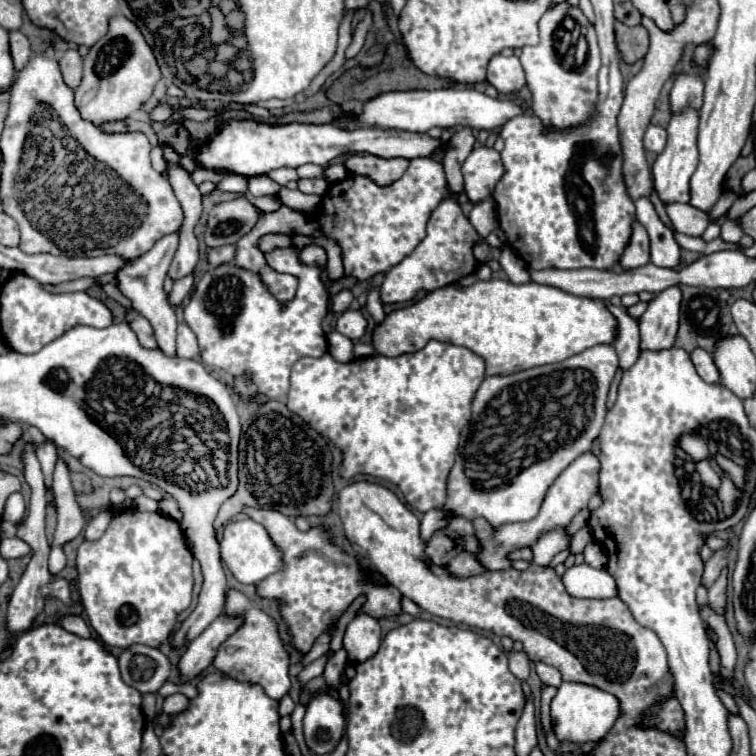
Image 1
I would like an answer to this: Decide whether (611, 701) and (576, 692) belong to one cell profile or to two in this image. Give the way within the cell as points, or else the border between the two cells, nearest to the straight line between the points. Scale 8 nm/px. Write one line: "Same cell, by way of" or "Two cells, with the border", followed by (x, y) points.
Same cell, by way of (594, 695)

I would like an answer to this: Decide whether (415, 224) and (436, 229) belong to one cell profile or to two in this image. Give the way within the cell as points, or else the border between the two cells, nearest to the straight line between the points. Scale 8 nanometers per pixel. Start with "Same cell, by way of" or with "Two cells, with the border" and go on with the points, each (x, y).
Two cells, with the border (384, 274), (415, 250), (415, 247), (419, 245), (426, 235), (426, 226), (431, 218), (431, 213), (443, 201), (452, 198), (454, 194)

